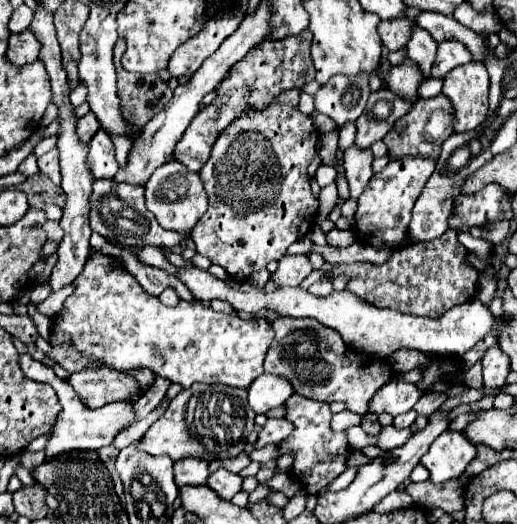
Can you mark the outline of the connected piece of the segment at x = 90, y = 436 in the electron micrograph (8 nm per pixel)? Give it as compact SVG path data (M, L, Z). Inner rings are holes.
M22 354L20 356L20 366L22 372L30 378L30 380L40 380L40 382L48 382L56 394L58 400L62 404L62 412L58 414L58 420L54 424L54 432L46 444L46 458L54 458L62 452L70 452L70 450L98 450L102 446L110 446L114 436L118 432L122 432L124 428L128 428L134 420L136 420L136 412L134 412L134 404L132 402L112 402L106 404L98 410L90 410L82 404L82 400L78 398L78 394L74 394L74 390L70 390L70 386L66 386L64 380L60 380L52 368L46 368L42 362L36 362L30 358L30 354Z

